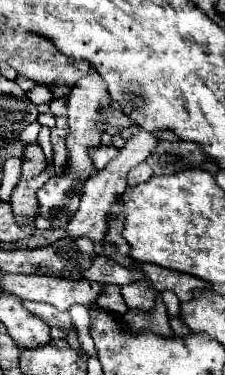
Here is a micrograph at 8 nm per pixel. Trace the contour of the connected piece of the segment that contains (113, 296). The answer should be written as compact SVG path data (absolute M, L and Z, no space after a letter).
M106 285L104 295L98 297L96 301L98 307L106 307L106 311L114 311L116 315L126 315L128 307L120 295L120 287L118 285Z

